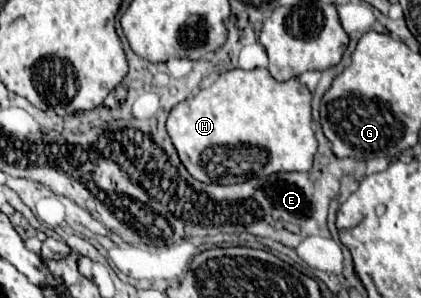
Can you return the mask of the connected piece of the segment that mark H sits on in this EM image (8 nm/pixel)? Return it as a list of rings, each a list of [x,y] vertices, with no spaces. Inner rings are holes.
[[[264,67],[252,71],[232,69],[222,73],[196,97],[178,103],[168,117],[166,129],[184,167],[202,183],[230,185],[278,171],[310,171],[312,157],[316,153],[316,137],[312,131],[312,93],[298,79],[276,81]]]

